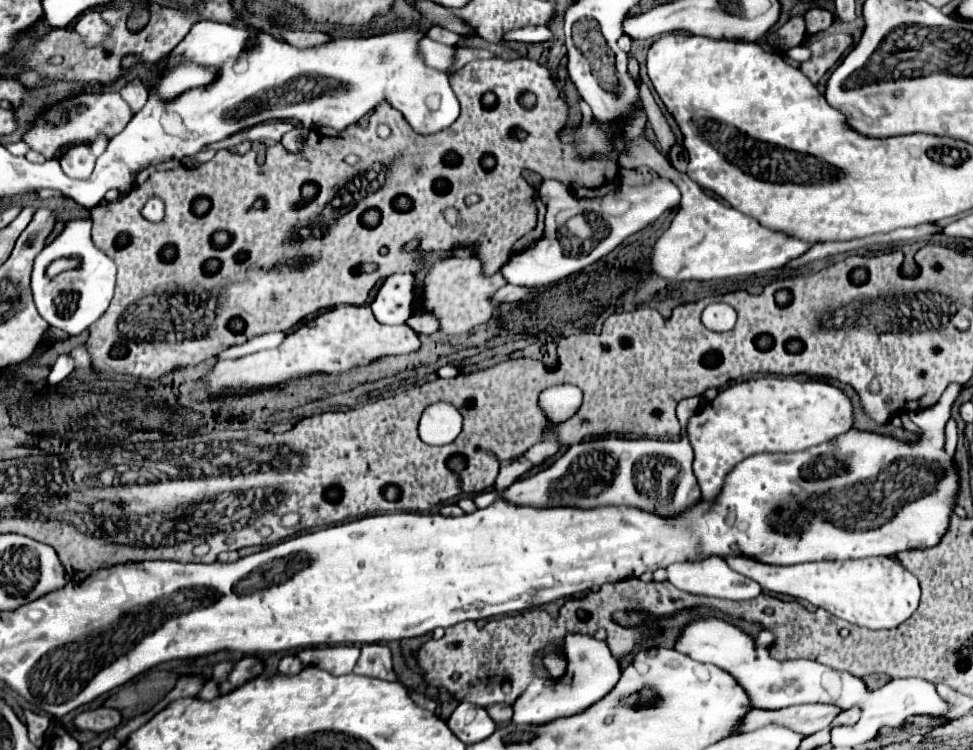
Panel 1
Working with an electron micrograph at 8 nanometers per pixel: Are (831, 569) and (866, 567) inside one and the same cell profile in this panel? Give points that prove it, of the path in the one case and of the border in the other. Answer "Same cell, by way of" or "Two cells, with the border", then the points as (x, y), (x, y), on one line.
Same cell, by way of (843, 577)

